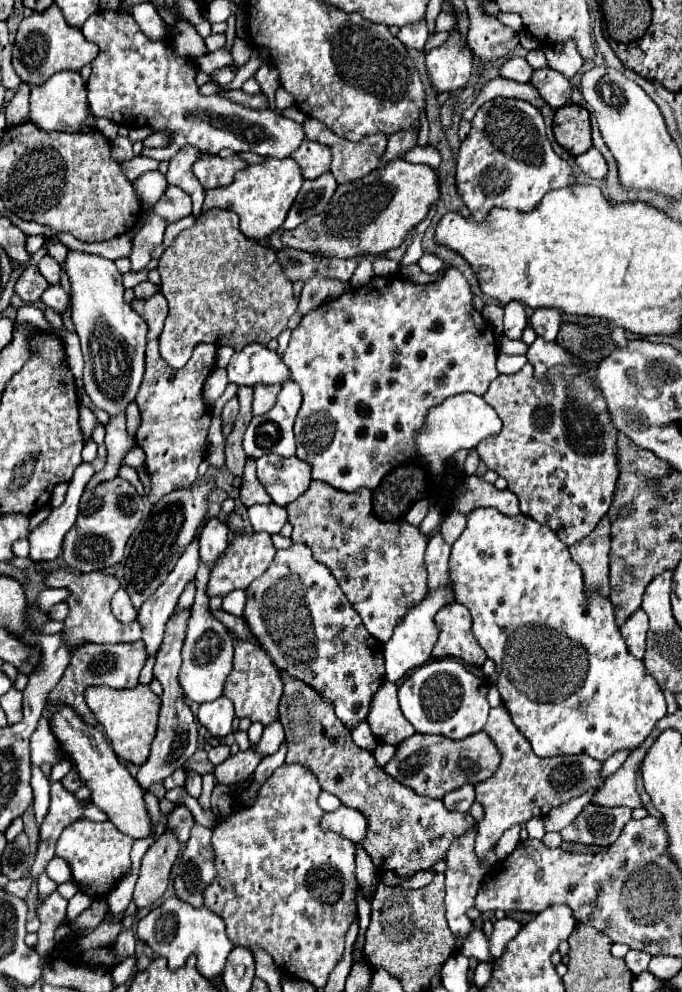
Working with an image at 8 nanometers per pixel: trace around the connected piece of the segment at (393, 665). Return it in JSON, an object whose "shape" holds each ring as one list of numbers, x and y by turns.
{"shape":[[440,586,436,590,430,590,428,596,424,598,422,606,410,610,410,614,406,614,406,618,396,626,394,636,390,638,390,642,384,644,384,658,386,658,386,680,390,682,398,682,408,670,418,668,422,664,426,664,432,658,432,650,434,644,438,640,438,626,434,622,434,616,440,608,448,606,454,602,454,594,448,586]]}

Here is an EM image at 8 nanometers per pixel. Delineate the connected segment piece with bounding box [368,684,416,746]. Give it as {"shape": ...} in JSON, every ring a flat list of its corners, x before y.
{"shape":[[382,684,378,688,378,694,374,694,374,702,370,708,368,724,376,738,392,746,400,744,416,732,398,706,396,684]]}

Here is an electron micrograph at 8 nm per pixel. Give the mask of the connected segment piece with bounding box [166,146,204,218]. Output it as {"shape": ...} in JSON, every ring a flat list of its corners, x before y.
{"shape":[[186,146,170,160,168,174,166,174,168,184,174,184,174,186,182,188,186,194,190,194,192,202,196,204,196,208,192,212,194,218,198,218,202,214,202,202,204,202,204,188,192,174,192,164,196,160,198,160,198,152,192,146]]}

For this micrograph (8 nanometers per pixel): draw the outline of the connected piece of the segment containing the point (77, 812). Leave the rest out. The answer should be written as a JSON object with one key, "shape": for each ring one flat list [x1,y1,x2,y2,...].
{"shape":[[52,782,50,794,52,794,50,810,48,810,48,816,46,816,42,828,40,828,38,854,36,854,36,860,30,868,30,874,34,878,38,878,38,874,46,868,46,864,54,858,58,834,66,826,70,826,72,822,76,822,84,816,84,800,80,800,72,792,64,790,64,786,60,782]]}

